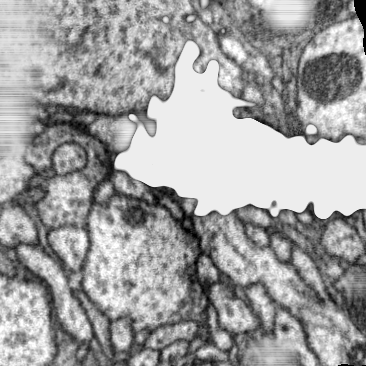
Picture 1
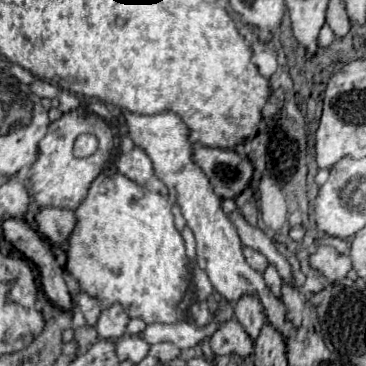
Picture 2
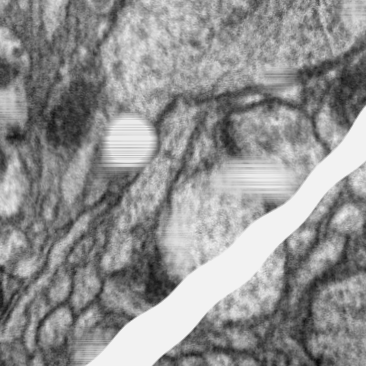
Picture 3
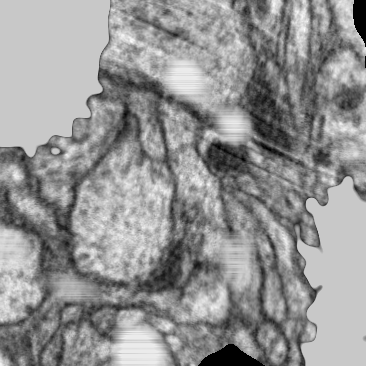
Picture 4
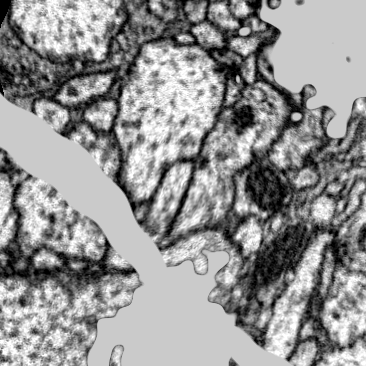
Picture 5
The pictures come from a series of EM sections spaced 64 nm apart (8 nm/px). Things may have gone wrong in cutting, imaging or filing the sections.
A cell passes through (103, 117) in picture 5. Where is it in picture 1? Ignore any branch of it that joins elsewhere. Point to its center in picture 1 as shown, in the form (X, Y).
(69, 245)

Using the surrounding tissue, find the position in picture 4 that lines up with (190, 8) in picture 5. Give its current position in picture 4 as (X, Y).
(100, 315)

